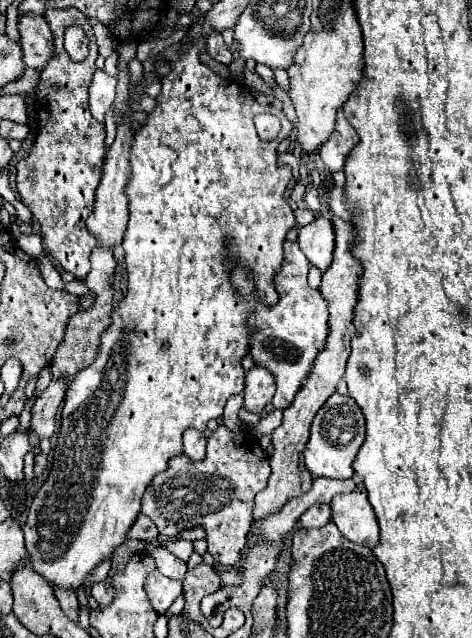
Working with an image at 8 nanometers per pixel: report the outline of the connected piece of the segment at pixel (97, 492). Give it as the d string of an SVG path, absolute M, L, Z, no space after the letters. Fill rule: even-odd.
M195 40L191 44L191 48L185 54L179 54L179 48L165 48L159 56L167 58L171 62L171 72L161 80L163 90L157 96L159 106L149 112L149 120L145 126L141 126L135 134L135 142L133 142L133 152L131 152L131 182L127 186L127 198L129 198L129 226L127 232L123 236L123 248L125 248L125 262L127 262L127 276L129 276L129 292L127 296L119 302L119 306L113 310L113 324L103 332L101 336L101 352L97 356L97 360L89 366L83 368L81 372L75 374L73 382L67 388L65 394L65 402L63 402L63 412L61 412L61 432L57 438L57 446L53 448L53 468L45 480L45 484L39 488L37 496L33 498L33 504L29 508L29 516L25 520L23 532L25 532L25 548L27 548L27 562L29 566L41 574L49 586L53 588L61 588L61 590L85 590L85 580L87 576L103 562L111 560L113 552L127 540L127 532L131 530L131 526L135 524L139 512L141 512L141 498L143 492L147 490L147 486L151 484L151 480L163 472L167 468L167 462L173 456L179 456L183 452L183 432L187 428L203 428L207 430L207 422L209 420L219 420L225 408L225 402L231 394L241 394L243 392L243 384L245 384L245 370L241 368L241 360L247 354L249 348L249 328L245 324L247 312L253 308L251 302L243 302L239 296L233 294L233 286L227 278L227 270L223 266L223 258L227 254L239 254L249 268L255 274L255 282L257 282L257 292L261 296L261 300L265 304L275 304L279 300L275 288L273 288L273 276L281 266L283 260L283 242L285 242L285 234L295 226L295 216L291 206L285 202L283 194L289 186L291 180L291 168L287 164L279 164L279 152L277 146L279 142L283 142L285 138L291 136L293 132L293 124L287 120L283 110L277 110L273 106L261 106L253 96L251 90L247 90L241 84L235 84L233 80L225 80L221 76L217 76L207 64L201 62L199 54L205 52L205 40ZM261 112L269 112L275 114L281 124L283 130L281 134L271 140L265 142L257 136L253 118ZM225 236L233 236L235 238L235 248L227 248L225 246Z

